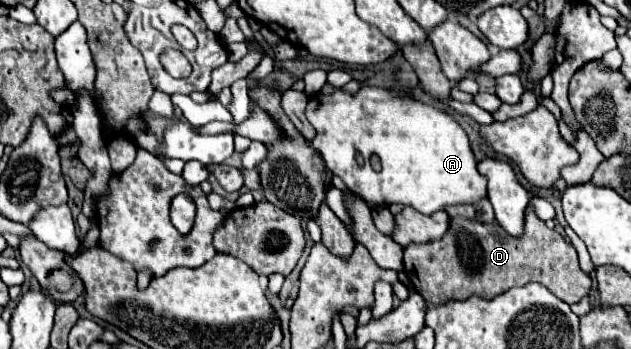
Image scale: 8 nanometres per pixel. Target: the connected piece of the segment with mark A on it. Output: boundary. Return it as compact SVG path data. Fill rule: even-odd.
M364 86L356 94L346 94L338 90L330 96L326 94L310 96L306 118L316 128L316 138L312 140L314 142L312 148L322 154L332 174L340 176L344 184L368 204L374 206L402 204L402 206L412 206L422 214L434 214L448 206L478 204L480 200L486 198L486 178L478 172L478 160L470 148L470 140L466 132L450 114L430 104L424 104L414 98L402 100L400 96L394 96L384 88ZM357 151L364 158L364 166L358 166ZM372 152L380 156L382 162L380 170L372 170L370 166Z

